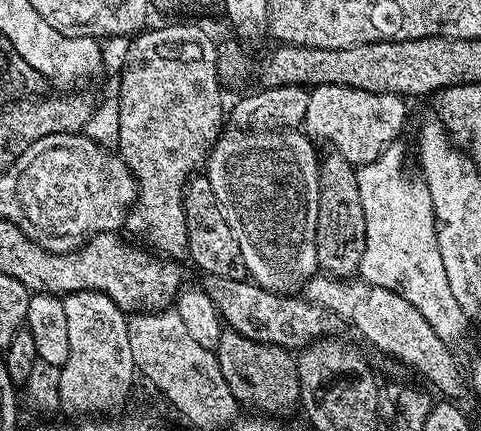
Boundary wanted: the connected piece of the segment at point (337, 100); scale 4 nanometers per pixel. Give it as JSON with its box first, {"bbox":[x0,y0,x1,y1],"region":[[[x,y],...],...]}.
{"bbox":[304,86,407,167],"region":[[[316,86],[309,91],[307,116],[304,130],[311,139],[319,143],[327,142],[333,153],[344,156],[344,160],[353,162],[355,167],[361,167],[376,160],[393,142],[399,141],[398,133],[406,122],[407,99],[401,94],[388,92],[368,92],[351,86]]]}

